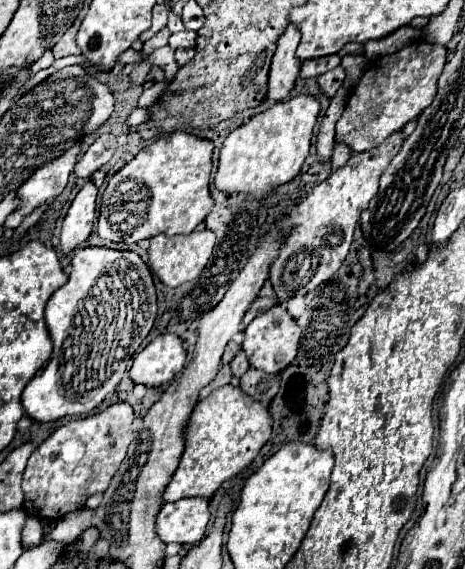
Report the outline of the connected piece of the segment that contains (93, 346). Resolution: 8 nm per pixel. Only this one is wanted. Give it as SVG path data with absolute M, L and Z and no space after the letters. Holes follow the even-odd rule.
M92 246L78 248L76 256L72 258L72 274L68 282L58 288L46 304L44 318L54 344L54 352L48 364L24 388L22 408L26 416L34 422L44 424L64 416L88 414L96 406L100 406L104 398L120 384L126 368L134 358L136 348L144 340L144 334L148 336L148 332L152 330L156 314L158 306L152 274L136 252L118 252ZM116 262L122 264L122 282L128 282L132 278L132 286L126 284L126 300L132 298L134 302L134 308L130 308L134 318L126 318L126 322L102 322L102 314L98 314L98 302L94 302L92 292L94 286L98 286L98 278L102 278L102 274L106 274L106 270L110 270L110 266ZM122 338L126 338L126 350L122 350Z

